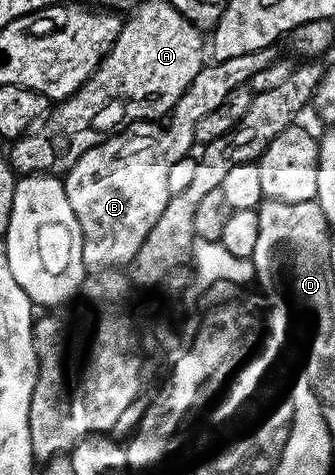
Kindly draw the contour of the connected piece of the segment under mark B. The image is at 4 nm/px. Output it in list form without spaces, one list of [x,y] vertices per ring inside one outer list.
[[[271,48],[259,49],[246,55],[234,55],[234,59],[205,64],[178,99],[170,116],[163,122],[164,126],[152,121],[141,121],[117,133],[115,137],[107,137],[102,144],[90,147],[90,151],[86,151],[86,155],[82,155],[82,159],[78,159],[78,163],[74,163],[74,167],[68,170],[63,178],[64,190],[66,199],[70,199],[70,207],[74,207],[78,227],[82,227],[82,259],[89,270],[99,271],[131,262],[134,251],[138,251],[142,239],[154,225],[154,219],[158,219],[158,215],[162,215],[166,207],[170,196],[166,187],[166,175],[170,175],[170,167],[174,167],[178,159],[193,152],[191,149],[196,141],[197,122],[217,109],[230,91],[240,85],[248,85],[251,77],[259,78],[264,68],[273,62],[272,52]]]

